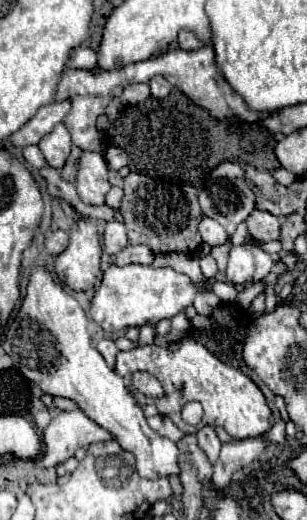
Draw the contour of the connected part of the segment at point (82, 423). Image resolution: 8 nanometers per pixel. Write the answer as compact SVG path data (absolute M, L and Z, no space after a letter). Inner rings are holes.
M80 408L60 412L44 430L46 454L40 458L42 468L54 468L56 464L74 456L78 448L88 448L94 442L112 440L112 434L92 422Z

